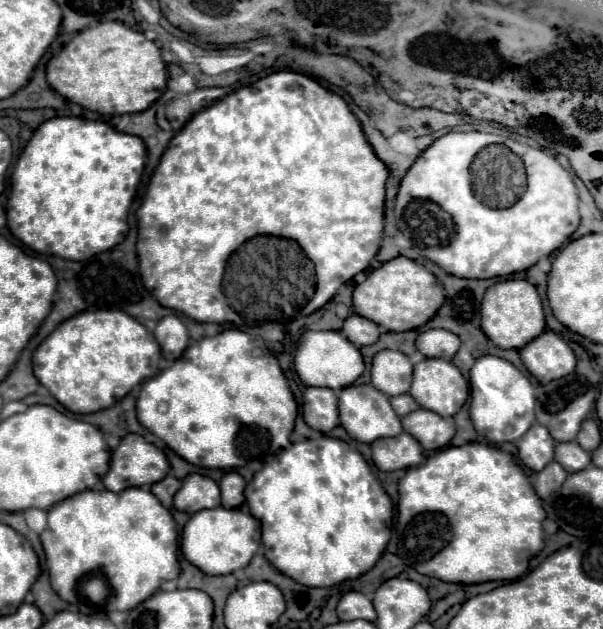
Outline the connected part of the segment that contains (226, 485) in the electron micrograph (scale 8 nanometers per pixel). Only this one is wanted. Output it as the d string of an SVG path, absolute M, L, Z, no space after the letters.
M226 472L220 480L220 498L224 508L238 508L244 504L244 478L238 472Z

